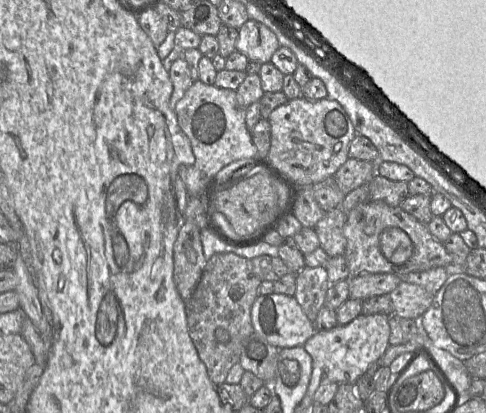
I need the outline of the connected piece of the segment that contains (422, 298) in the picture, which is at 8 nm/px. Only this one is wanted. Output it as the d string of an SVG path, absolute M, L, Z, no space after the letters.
M401 281L389 294L393 314L402 318L420 319L431 305L435 294L417 284Z

